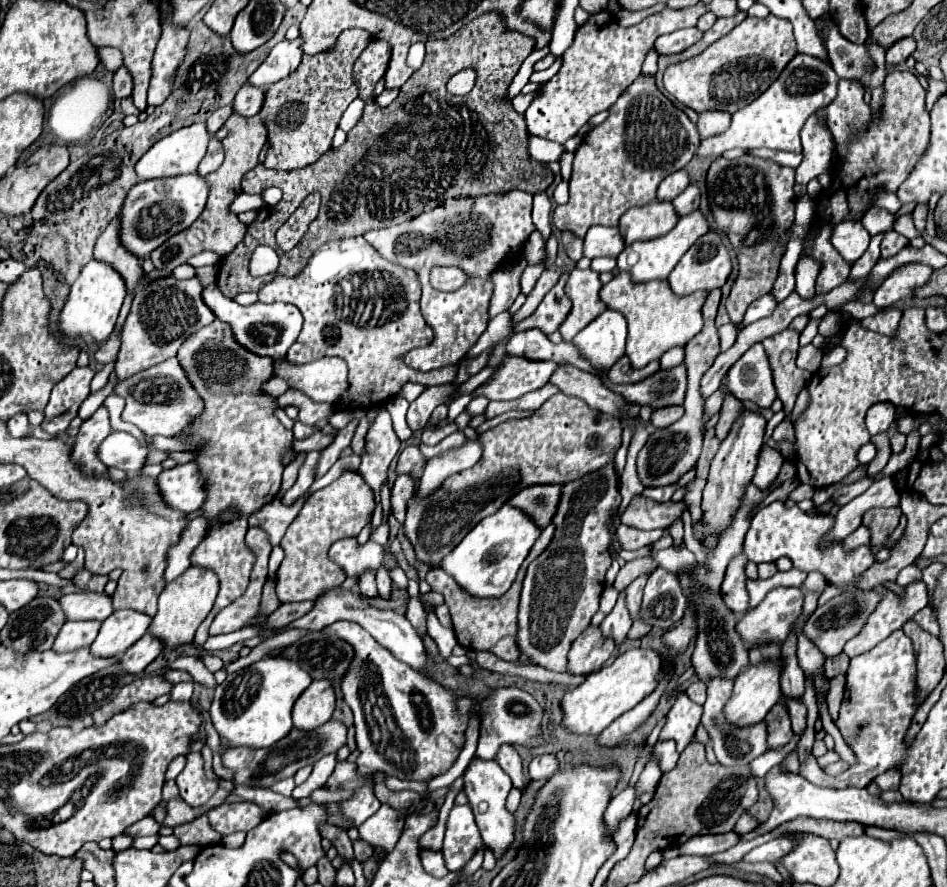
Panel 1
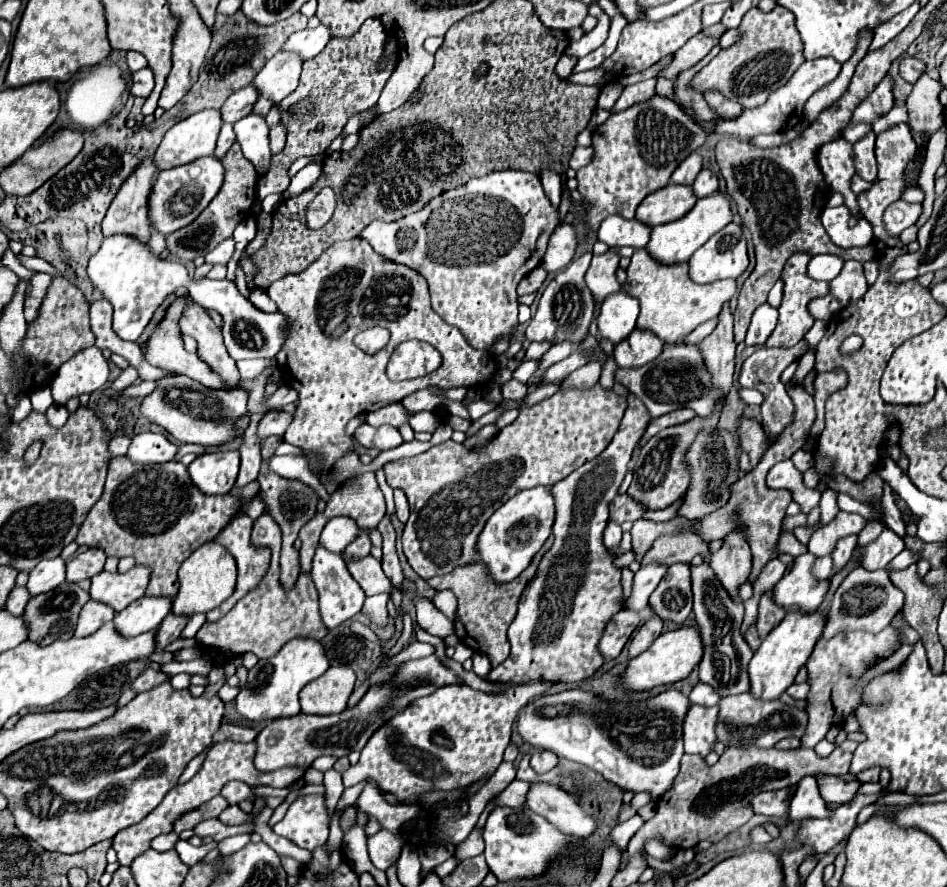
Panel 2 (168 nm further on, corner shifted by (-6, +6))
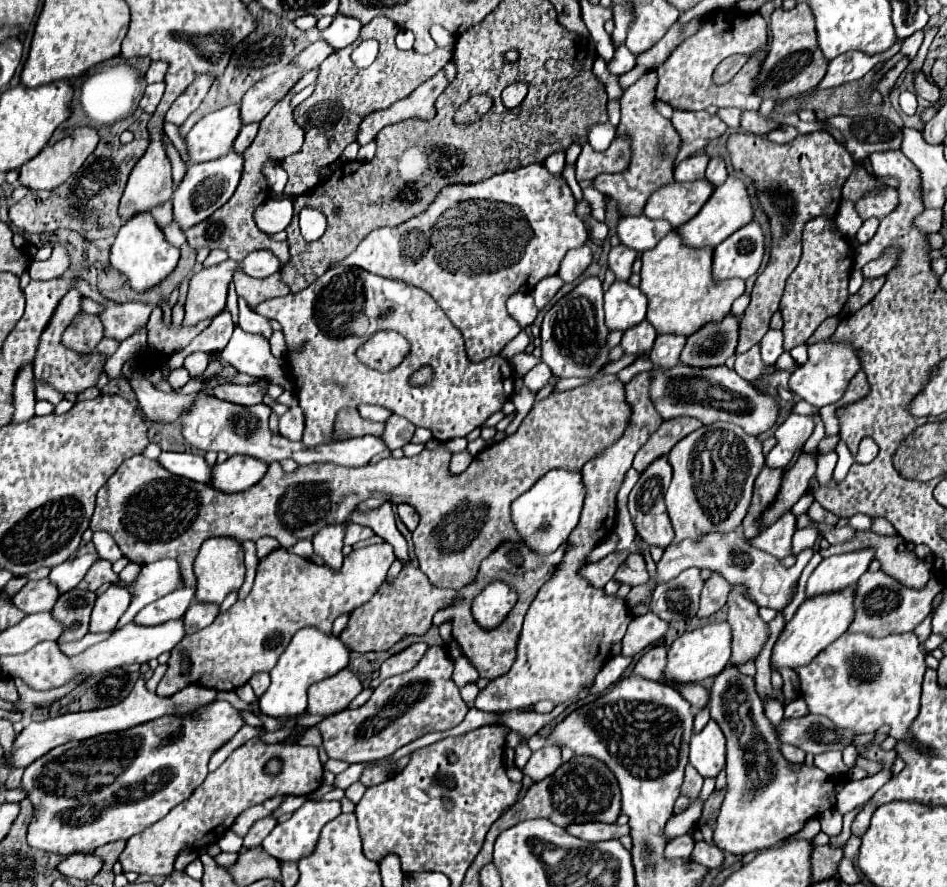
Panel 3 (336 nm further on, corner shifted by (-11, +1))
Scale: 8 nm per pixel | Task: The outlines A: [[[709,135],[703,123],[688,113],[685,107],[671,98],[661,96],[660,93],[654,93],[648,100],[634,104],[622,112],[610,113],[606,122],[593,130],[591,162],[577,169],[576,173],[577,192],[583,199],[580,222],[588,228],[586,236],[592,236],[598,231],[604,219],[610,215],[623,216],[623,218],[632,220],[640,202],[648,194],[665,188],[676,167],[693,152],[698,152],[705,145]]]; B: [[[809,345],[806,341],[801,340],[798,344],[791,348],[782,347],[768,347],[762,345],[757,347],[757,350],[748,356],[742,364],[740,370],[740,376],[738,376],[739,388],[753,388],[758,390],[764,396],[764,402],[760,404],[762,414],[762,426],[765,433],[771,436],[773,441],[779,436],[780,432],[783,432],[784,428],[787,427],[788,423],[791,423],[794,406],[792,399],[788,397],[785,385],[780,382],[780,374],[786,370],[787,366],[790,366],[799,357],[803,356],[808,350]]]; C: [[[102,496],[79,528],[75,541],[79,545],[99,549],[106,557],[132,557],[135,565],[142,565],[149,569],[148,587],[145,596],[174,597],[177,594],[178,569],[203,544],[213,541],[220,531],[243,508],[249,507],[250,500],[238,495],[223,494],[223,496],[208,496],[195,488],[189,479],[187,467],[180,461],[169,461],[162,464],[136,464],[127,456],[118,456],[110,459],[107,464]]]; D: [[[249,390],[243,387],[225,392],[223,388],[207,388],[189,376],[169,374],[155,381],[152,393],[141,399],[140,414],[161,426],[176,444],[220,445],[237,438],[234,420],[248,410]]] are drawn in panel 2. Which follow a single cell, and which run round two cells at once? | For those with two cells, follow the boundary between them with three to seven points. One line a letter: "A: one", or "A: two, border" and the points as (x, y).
A: one
B: one
C: one
D: one

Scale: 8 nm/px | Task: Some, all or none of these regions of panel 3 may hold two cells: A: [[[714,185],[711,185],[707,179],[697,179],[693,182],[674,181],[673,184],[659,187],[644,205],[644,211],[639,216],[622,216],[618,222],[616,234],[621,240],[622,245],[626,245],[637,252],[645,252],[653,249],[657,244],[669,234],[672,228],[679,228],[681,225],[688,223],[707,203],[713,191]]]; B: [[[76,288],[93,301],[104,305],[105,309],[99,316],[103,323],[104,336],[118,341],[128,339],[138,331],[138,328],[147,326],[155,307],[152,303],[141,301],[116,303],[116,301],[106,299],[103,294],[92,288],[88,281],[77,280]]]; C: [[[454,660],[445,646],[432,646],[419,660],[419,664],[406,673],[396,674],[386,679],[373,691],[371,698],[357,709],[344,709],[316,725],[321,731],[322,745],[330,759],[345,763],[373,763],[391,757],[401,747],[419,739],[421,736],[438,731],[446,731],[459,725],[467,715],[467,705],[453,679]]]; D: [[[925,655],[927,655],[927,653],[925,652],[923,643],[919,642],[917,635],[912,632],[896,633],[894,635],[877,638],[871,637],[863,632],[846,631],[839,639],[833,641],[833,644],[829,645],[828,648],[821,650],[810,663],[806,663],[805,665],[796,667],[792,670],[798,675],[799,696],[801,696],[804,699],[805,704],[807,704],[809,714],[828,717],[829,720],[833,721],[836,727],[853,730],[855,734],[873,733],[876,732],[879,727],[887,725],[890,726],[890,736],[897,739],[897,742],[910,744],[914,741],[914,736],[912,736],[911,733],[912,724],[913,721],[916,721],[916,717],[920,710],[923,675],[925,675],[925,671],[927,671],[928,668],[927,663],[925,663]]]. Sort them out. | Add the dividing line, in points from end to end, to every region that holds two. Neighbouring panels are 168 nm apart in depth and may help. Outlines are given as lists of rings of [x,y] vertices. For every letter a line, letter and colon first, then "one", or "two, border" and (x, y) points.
A: two, border (643, 214), (650, 218), (664, 218), (672, 227)
B: one
C: one
D: one

